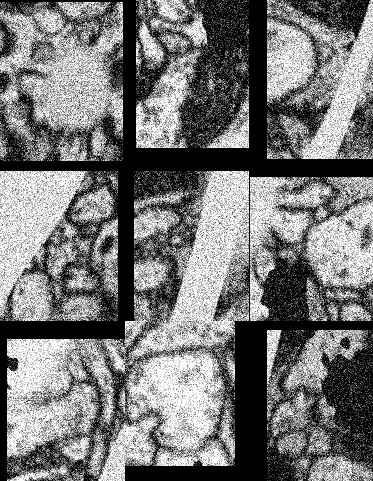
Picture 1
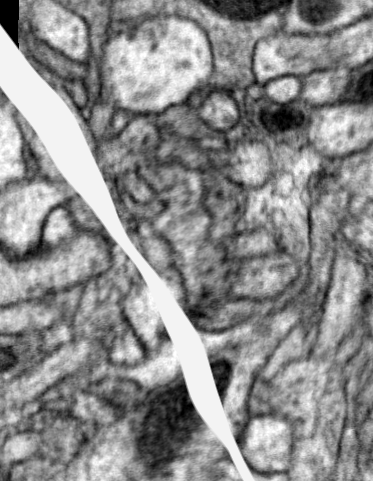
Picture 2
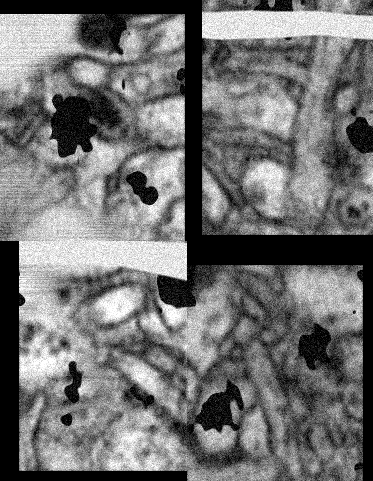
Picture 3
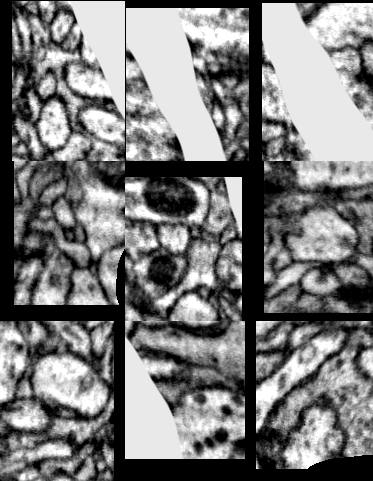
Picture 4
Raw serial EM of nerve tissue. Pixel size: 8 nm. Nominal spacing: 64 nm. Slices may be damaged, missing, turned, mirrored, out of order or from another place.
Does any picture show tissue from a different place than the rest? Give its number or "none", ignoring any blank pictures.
none

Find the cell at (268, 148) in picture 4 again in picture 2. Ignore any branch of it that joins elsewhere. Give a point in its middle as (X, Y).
(197, 159)

